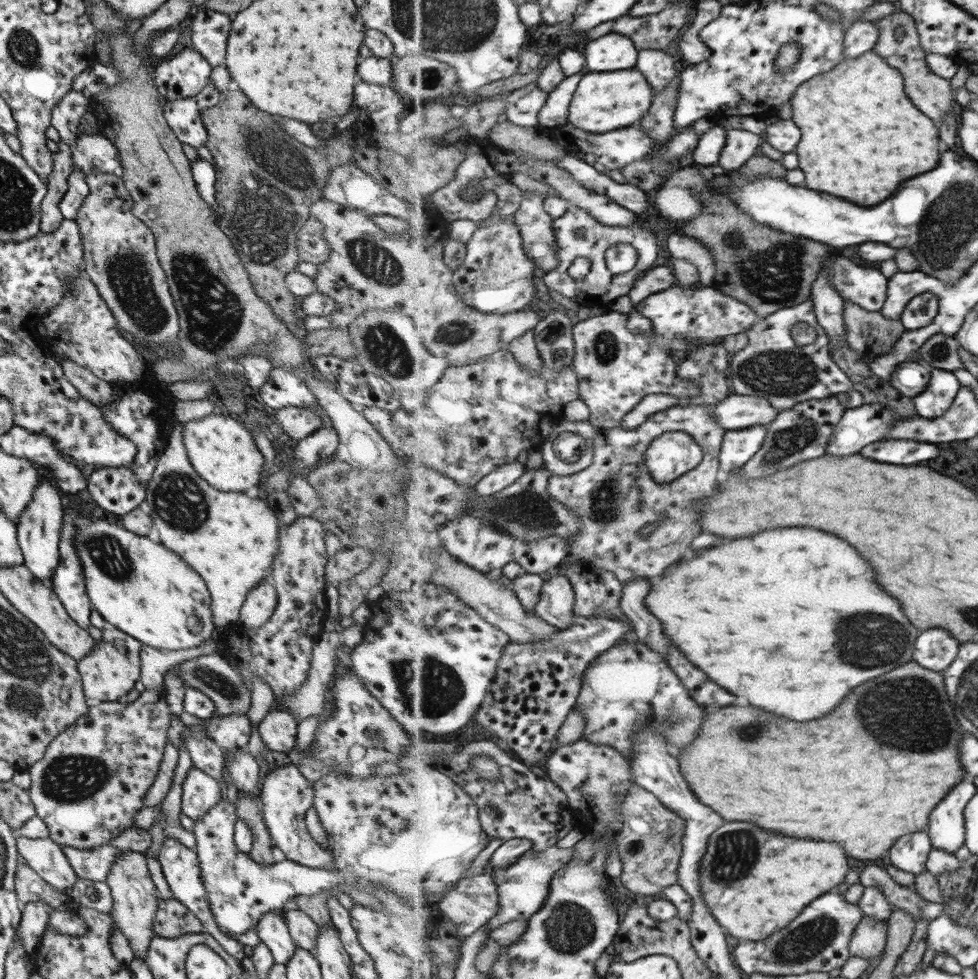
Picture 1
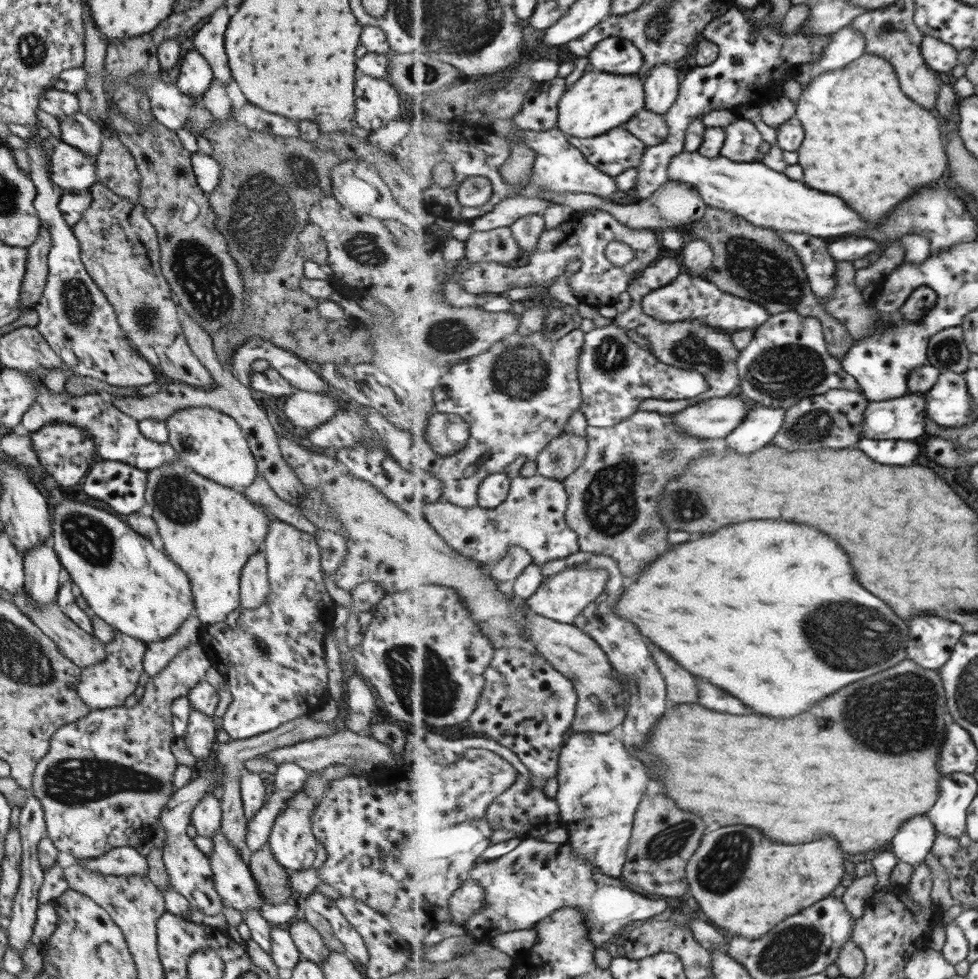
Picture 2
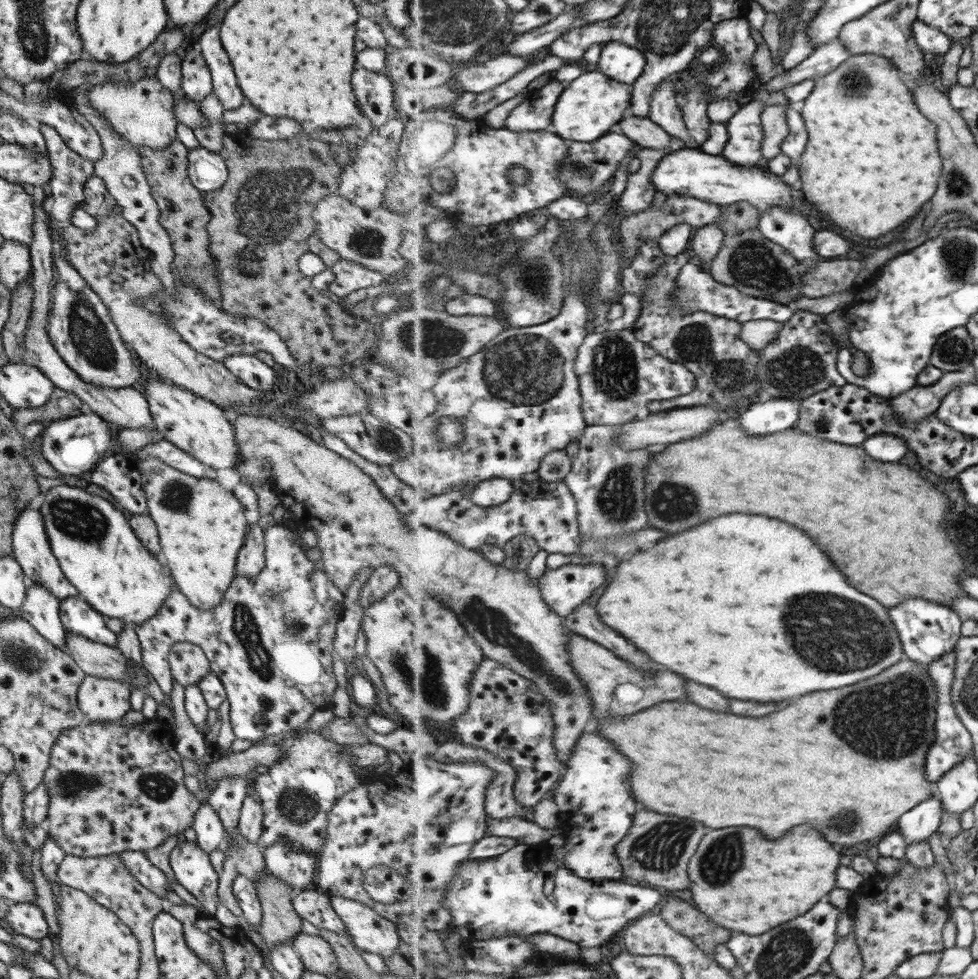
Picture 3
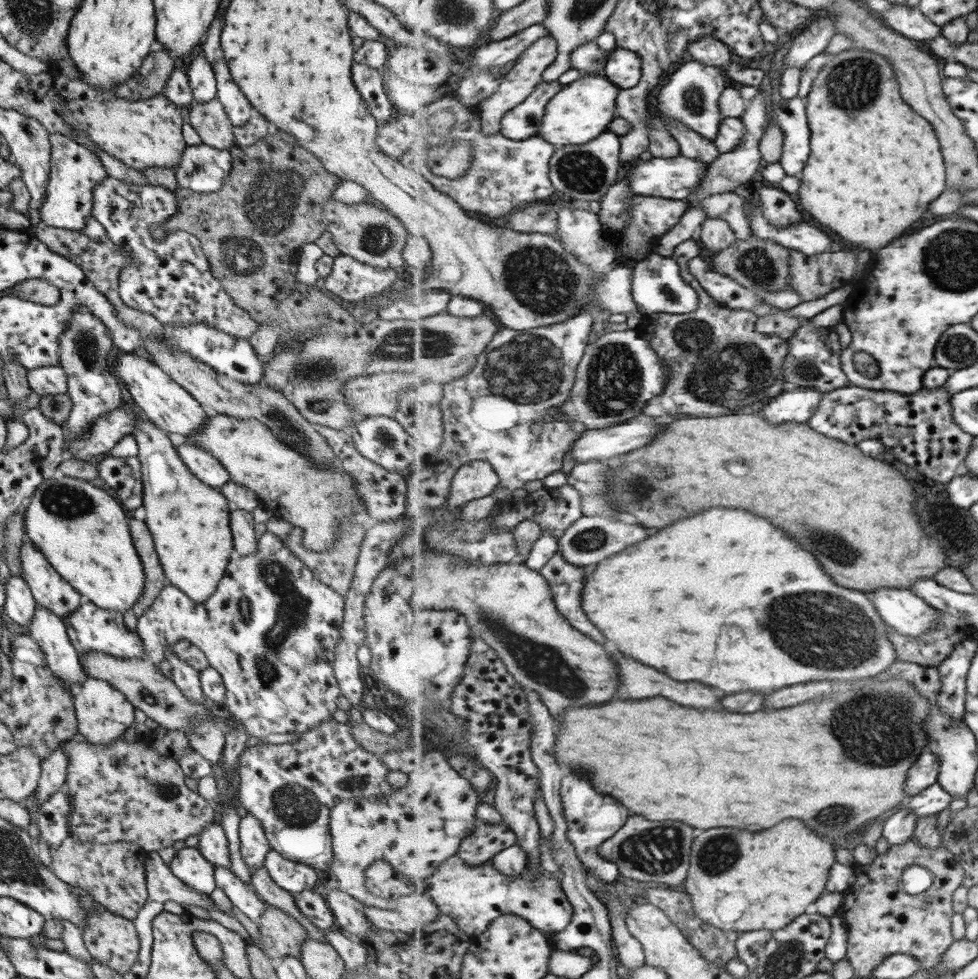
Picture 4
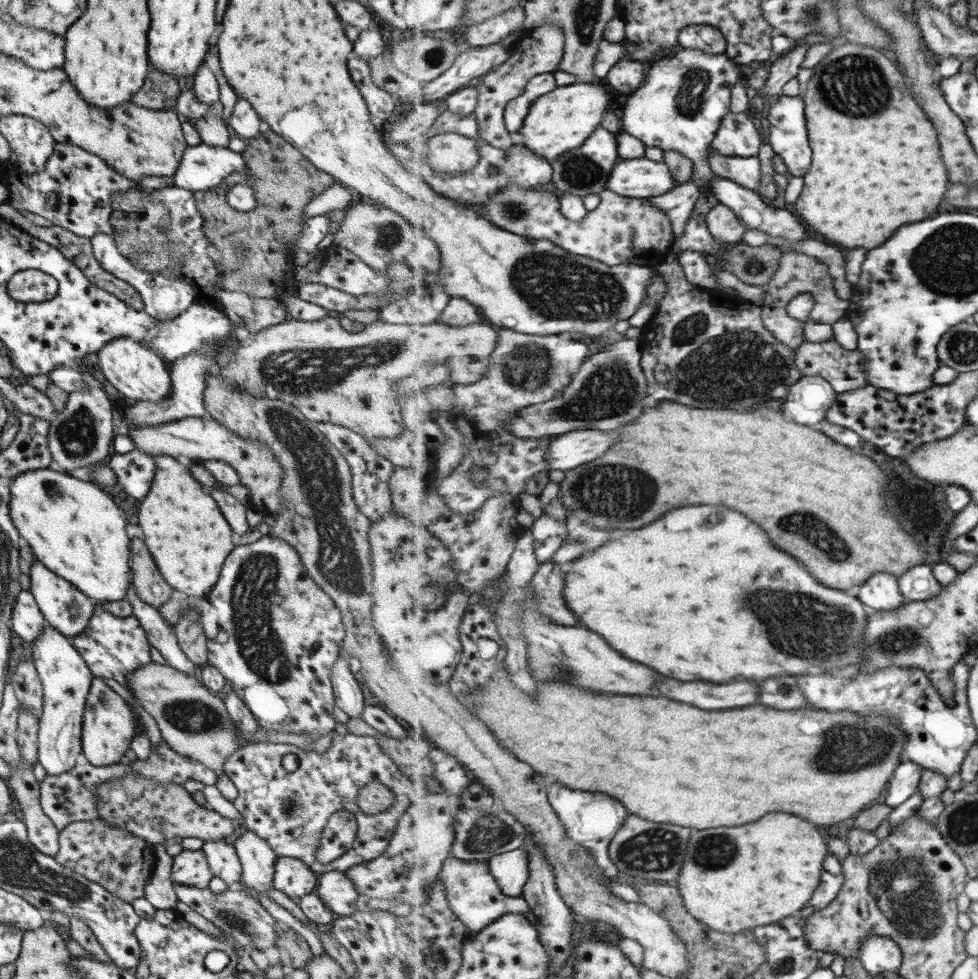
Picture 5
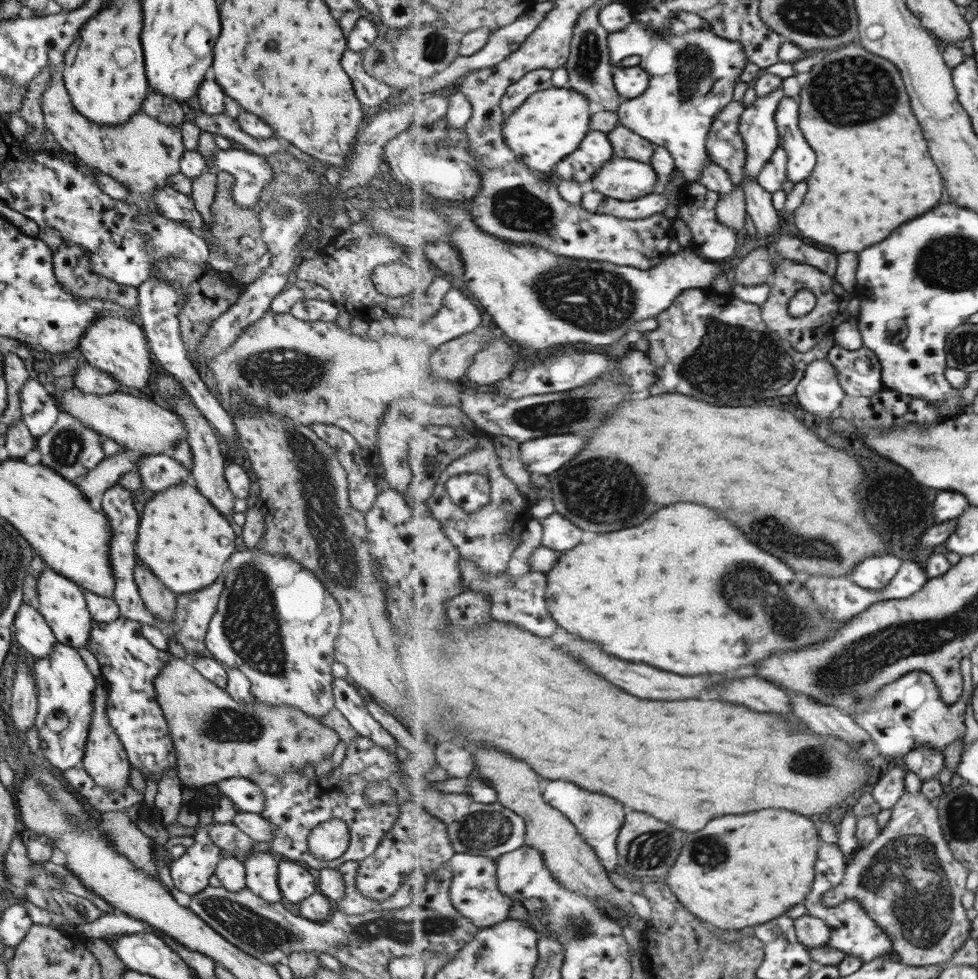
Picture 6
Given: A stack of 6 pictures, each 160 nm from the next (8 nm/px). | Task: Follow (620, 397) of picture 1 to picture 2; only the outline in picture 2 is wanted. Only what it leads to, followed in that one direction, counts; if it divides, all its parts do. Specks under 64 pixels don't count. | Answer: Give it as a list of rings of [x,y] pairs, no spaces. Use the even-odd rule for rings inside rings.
[[[684,271],[671,284],[648,294],[644,298],[643,307],[647,314],[662,321],[673,323],[699,318],[703,319],[705,324],[709,324],[709,327],[731,335],[745,329],[757,329],[773,315],[759,304],[721,290],[703,276],[691,275]],[[615,322],[605,327],[596,327],[584,334],[584,348],[580,354],[580,387],[584,401],[580,410],[585,414],[587,423],[591,426],[607,428],[615,426],[629,419],[640,410],[641,403],[648,398],[661,398],[663,400],[685,400],[699,397],[710,389],[704,375],[696,371],[685,370],[661,362],[652,351],[643,350],[637,342],[633,342],[625,330]]]

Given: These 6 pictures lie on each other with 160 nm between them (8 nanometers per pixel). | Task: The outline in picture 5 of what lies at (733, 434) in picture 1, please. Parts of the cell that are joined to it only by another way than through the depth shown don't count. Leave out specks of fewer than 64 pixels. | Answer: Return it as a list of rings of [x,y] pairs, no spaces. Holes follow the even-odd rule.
[[[821,375],[802,376],[784,398],[785,414],[803,425],[819,427],[839,393]]]

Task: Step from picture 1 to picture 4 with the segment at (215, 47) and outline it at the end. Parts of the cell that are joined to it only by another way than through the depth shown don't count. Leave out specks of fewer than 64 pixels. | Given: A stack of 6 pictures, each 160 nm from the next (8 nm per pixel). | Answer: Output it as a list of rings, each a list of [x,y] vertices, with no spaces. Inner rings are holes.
[[[215,52],[212,72],[216,82],[216,100],[223,106],[232,126],[241,126],[251,116],[251,106],[243,98],[236,84],[229,80],[229,72],[225,62],[221,62],[221,52]]]

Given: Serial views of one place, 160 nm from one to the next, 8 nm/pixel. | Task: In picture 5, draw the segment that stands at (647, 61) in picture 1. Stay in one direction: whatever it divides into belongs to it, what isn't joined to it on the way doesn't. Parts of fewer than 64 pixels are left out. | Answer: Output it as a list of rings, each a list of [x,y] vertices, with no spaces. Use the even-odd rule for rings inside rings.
[[[711,146],[708,150],[708,161],[716,176],[733,180],[749,190],[760,187],[762,162],[758,156],[726,157]]]

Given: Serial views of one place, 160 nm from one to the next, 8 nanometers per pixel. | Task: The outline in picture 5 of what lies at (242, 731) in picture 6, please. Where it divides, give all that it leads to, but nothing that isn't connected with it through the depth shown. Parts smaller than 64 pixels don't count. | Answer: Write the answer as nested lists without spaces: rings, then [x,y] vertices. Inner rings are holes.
[[[151,663],[129,673],[126,679],[134,698],[155,721],[167,746],[181,756],[197,760],[217,774],[222,770],[222,762],[227,760],[233,751],[247,743],[265,743],[265,734],[271,731],[264,726],[258,726],[252,736],[240,738],[236,726],[225,711],[224,702],[211,691],[209,693],[209,690],[199,683],[196,674],[185,674],[168,665]]]

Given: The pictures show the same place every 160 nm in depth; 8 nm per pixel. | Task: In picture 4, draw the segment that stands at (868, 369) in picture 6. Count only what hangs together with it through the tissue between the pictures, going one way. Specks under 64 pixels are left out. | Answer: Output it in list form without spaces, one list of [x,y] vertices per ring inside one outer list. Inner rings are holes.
[[[813,320],[806,321],[796,335],[788,340],[789,352],[784,360],[784,377],[788,387],[803,386],[828,393],[853,385],[843,369],[843,347],[840,343],[840,334],[837,334],[835,327],[817,328]]]

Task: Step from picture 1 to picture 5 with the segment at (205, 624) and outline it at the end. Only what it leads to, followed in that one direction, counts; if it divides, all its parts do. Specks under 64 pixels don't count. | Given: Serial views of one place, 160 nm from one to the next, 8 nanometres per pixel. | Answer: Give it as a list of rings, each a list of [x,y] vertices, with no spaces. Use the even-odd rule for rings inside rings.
[[[38,468],[18,474],[10,482],[9,492],[9,518],[20,539],[29,546],[33,558],[92,601],[113,602],[125,599],[131,578],[128,551],[130,539],[125,534],[127,520],[111,497],[101,491],[101,485],[81,481],[67,472]]]

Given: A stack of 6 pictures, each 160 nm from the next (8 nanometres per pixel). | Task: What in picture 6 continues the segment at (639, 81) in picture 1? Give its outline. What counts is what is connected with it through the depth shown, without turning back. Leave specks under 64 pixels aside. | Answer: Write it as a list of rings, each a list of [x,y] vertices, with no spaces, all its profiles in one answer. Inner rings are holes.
[[[554,87],[535,92],[511,117],[506,118],[506,141],[518,158],[539,175],[555,171],[561,161],[580,148],[580,144],[591,130],[591,102],[587,97],[573,88]]]

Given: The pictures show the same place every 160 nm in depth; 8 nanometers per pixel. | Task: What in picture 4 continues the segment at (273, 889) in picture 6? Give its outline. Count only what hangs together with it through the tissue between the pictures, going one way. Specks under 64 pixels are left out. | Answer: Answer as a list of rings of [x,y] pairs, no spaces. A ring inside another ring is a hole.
[[[245,815],[238,822],[238,852],[244,865],[250,870],[263,867],[263,861],[270,846],[261,823],[253,815]]]

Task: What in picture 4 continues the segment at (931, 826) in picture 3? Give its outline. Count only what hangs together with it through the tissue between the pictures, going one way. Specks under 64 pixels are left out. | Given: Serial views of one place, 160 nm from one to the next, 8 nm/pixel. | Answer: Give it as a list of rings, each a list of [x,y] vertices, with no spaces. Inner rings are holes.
[[[936,782],[909,798],[907,804],[909,804],[912,813],[921,819],[924,816],[933,816],[943,812],[946,808],[950,808],[953,798],[952,794],[949,794],[941,784]]]

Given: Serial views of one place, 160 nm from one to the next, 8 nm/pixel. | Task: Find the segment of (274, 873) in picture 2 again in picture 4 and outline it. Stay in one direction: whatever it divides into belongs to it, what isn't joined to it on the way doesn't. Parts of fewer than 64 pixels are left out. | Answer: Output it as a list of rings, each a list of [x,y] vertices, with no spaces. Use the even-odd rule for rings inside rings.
[[[269,904],[258,917],[262,939],[258,948],[263,954],[273,962],[284,956],[299,958],[301,943],[309,938],[306,930],[286,912]]]

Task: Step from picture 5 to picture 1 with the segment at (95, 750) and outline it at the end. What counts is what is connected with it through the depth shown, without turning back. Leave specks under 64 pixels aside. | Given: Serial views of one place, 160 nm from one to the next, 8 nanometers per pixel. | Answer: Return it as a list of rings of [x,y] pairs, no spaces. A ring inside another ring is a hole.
[[[106,621],[101,632],[101,640],[95,641],[89,654],[76,662],[82,691],[89,706],[100,702],[122,701],[125,694],[133,688],[140,672],[138,652],[141,643]]]

